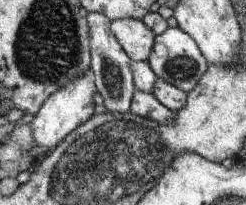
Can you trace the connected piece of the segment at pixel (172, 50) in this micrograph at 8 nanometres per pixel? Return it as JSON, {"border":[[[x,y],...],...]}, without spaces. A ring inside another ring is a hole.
{"border":[[[168,27],[161,35],[156,36],[148,63],[157,78],[176,85],[187,94],[196,88],[208,71],[208,59],[200,46],[191,35],[179,27]]]}

